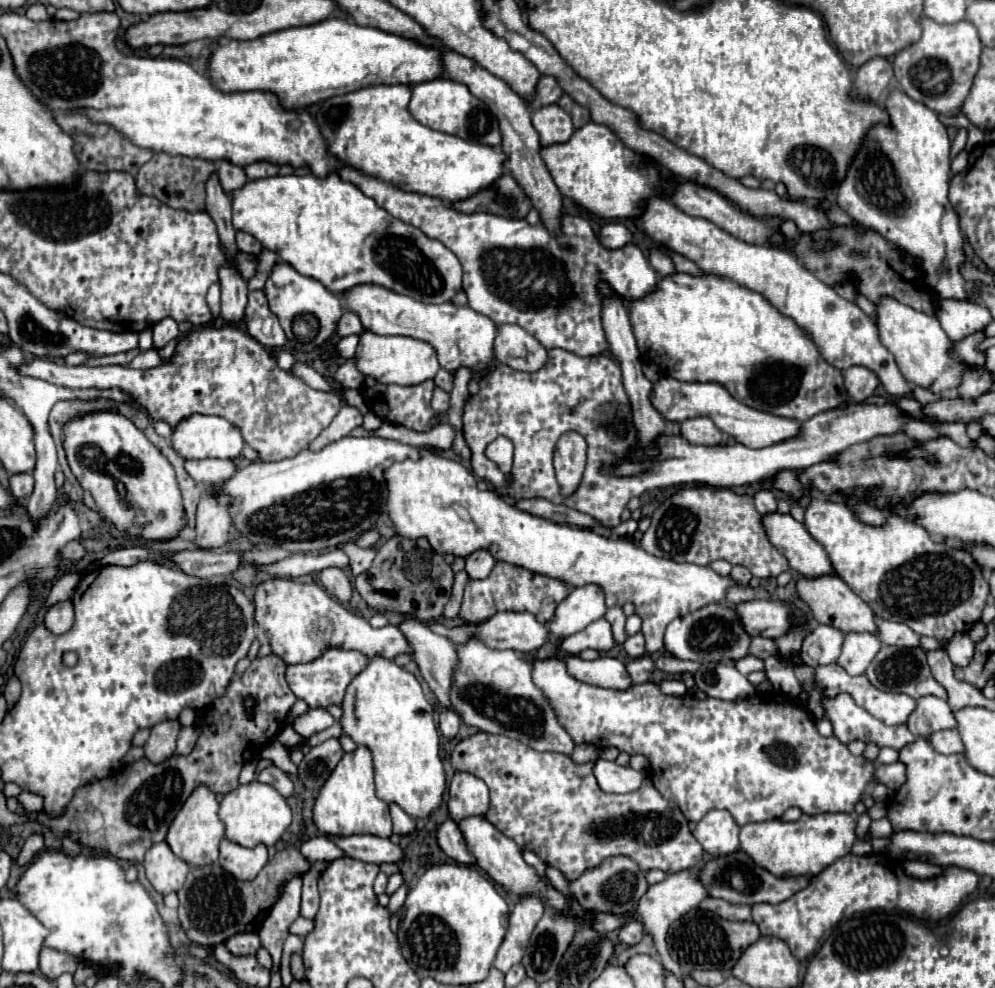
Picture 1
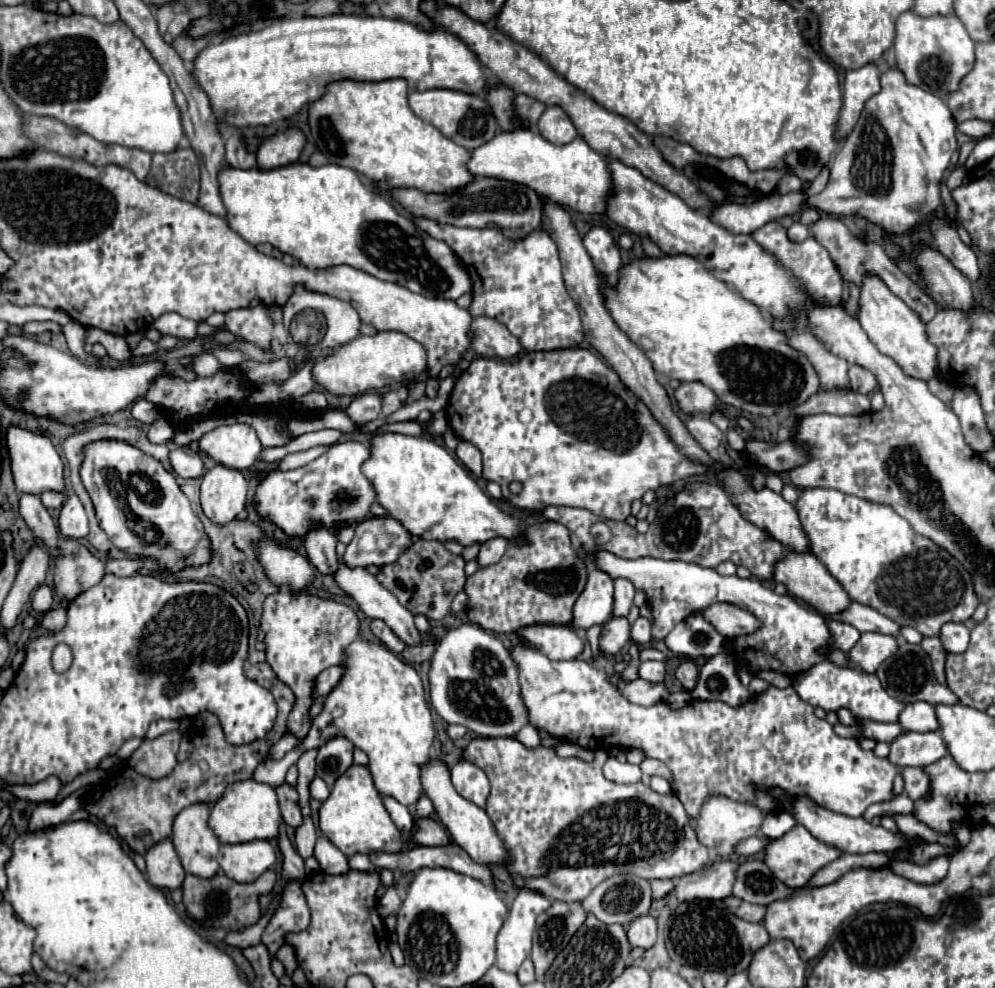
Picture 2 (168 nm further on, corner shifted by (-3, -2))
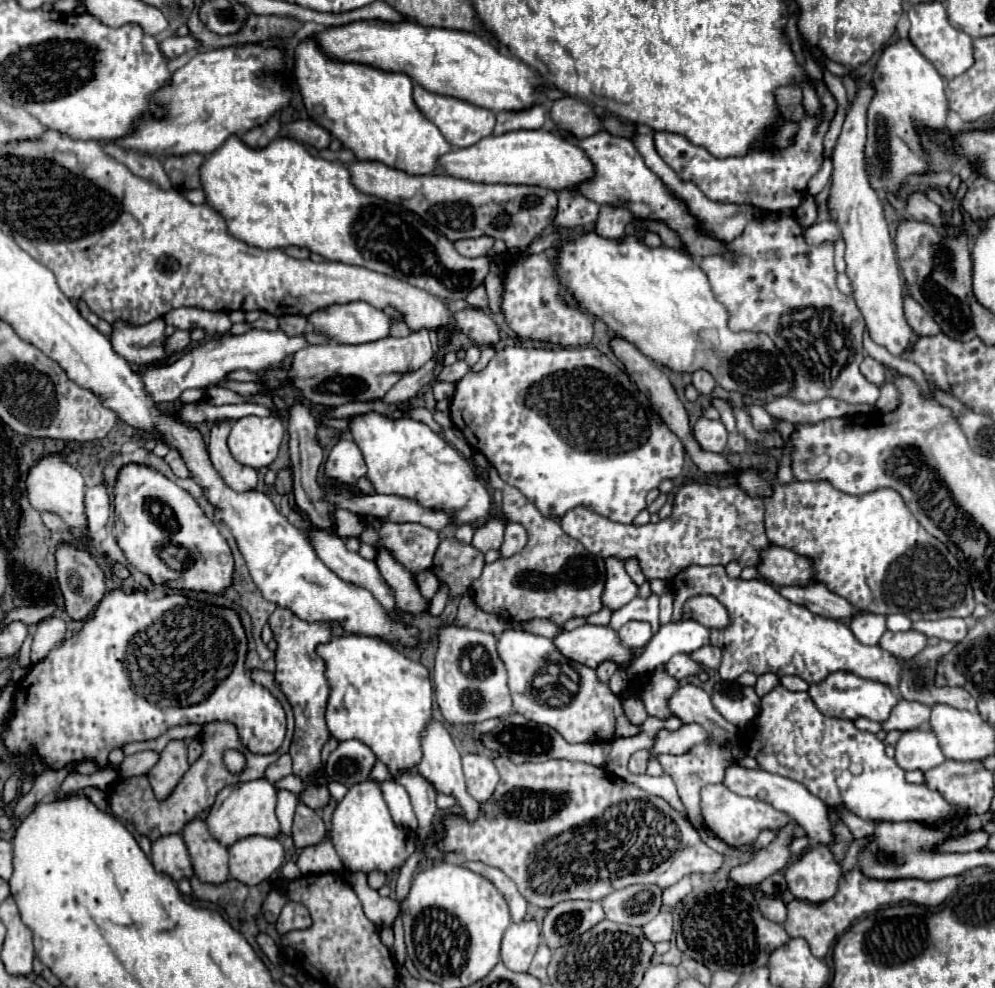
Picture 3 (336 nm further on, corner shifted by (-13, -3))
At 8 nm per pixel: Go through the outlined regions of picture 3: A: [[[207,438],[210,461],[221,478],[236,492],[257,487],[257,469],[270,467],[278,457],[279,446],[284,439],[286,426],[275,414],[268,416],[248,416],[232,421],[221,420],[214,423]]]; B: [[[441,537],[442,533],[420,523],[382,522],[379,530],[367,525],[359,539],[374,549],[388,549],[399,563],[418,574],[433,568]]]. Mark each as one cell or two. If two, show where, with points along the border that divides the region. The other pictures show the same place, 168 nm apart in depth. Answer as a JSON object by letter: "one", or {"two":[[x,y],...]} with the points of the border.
{"A":{"two":[[232,422],[226,439],[230,453],[241,463],[252,466],[256,470]]},"B":"one"}

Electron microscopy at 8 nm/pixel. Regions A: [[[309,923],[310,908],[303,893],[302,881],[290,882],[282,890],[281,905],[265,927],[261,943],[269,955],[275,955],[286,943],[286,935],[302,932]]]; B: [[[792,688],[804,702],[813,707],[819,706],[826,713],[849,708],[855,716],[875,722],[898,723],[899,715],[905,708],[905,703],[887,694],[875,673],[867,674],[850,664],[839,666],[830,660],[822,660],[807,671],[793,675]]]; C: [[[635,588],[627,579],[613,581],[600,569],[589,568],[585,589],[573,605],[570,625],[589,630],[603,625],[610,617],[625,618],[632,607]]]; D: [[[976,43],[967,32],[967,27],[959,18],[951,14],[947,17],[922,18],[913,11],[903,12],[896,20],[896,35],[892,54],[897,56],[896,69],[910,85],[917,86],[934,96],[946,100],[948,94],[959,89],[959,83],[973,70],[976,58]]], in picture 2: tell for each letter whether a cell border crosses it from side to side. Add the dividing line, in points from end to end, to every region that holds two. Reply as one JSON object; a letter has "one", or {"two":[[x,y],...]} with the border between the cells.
{"A":"one","B":"one","C":{"two":[[614,581],[611,606],[612,616]]},"D":"one"}

